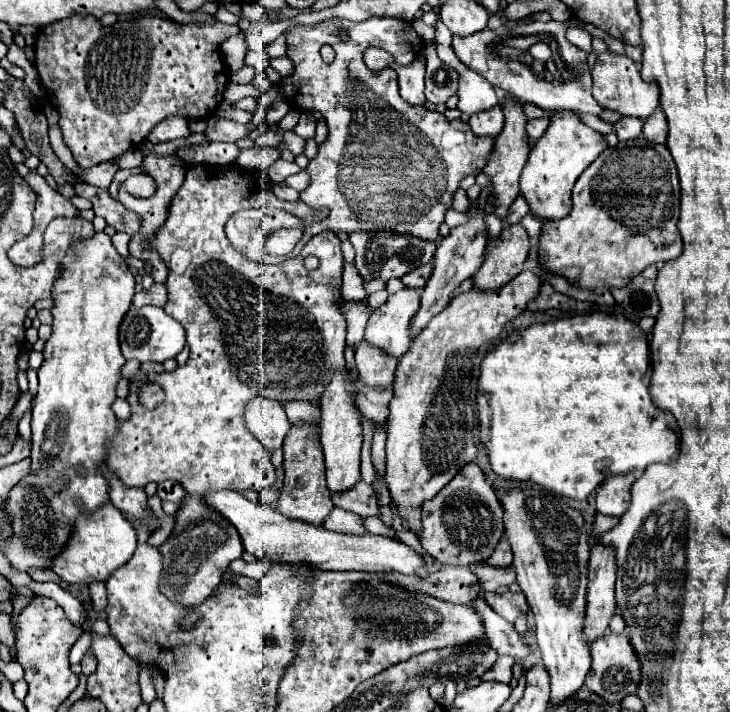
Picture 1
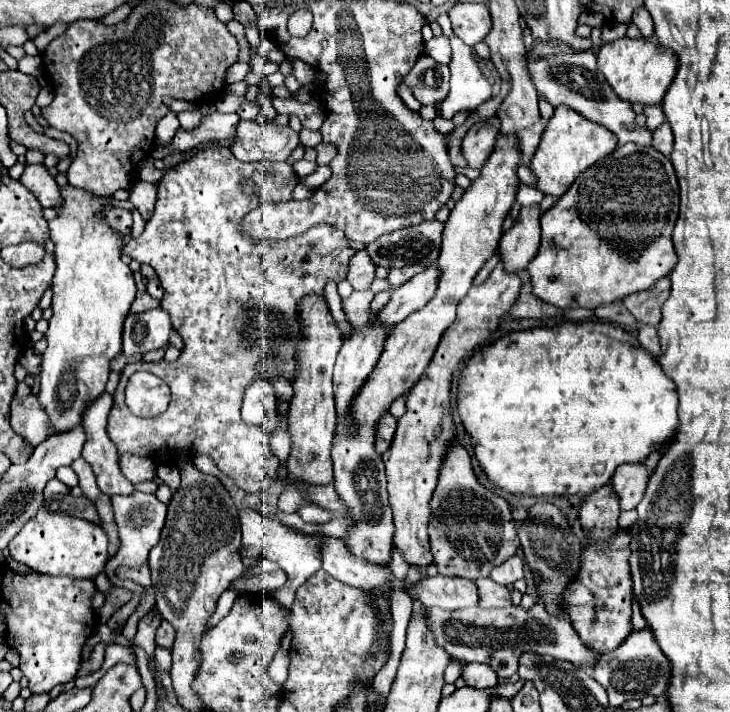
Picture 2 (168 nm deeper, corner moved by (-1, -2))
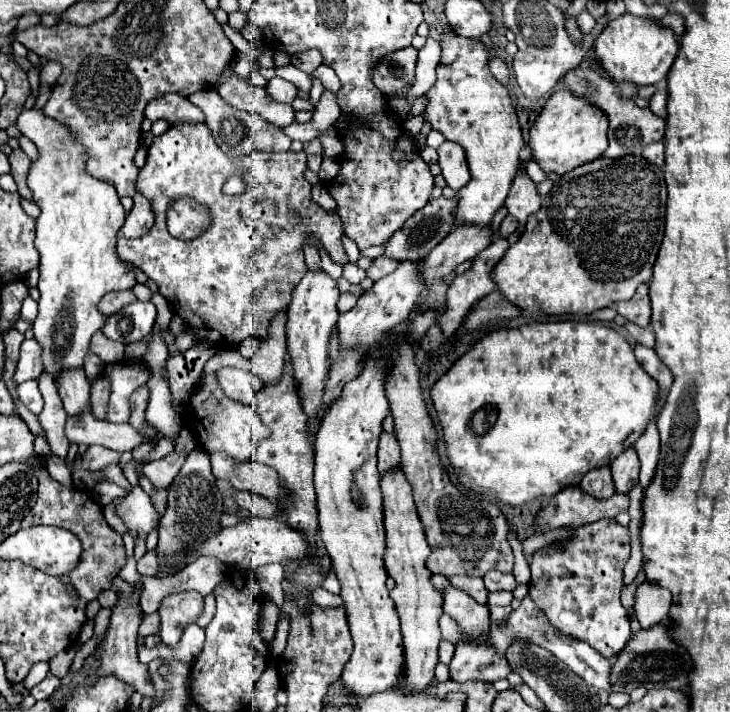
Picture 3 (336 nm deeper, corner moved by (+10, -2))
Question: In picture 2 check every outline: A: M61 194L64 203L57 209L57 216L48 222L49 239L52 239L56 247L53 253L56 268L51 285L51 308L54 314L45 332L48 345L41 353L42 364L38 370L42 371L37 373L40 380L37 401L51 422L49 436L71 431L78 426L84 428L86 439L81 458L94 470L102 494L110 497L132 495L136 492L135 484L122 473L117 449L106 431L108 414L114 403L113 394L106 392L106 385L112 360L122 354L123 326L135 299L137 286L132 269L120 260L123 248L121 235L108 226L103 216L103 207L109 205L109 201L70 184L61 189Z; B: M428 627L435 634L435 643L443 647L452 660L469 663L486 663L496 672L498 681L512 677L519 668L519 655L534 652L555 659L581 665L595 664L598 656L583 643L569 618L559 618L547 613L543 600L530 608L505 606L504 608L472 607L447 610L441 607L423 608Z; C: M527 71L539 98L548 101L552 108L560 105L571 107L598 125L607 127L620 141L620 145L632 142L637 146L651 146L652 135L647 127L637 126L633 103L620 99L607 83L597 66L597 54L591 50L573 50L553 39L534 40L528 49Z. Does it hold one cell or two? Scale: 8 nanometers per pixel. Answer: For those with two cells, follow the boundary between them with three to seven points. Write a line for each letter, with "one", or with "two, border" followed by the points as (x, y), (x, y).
A: two, border (105, 392), (102, 392), (83, 411), (82, 425)
B: one
C: one

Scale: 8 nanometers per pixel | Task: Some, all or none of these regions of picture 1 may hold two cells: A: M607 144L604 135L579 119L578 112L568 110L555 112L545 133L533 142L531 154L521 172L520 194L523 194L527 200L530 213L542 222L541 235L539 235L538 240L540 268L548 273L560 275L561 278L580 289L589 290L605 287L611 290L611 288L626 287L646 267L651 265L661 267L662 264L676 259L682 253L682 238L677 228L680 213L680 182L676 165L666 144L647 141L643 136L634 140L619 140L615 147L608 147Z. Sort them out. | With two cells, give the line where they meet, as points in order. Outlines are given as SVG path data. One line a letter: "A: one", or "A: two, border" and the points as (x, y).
A: two, border (608, 148), (576, 179), (571, 189), (570, 211), (561, 218), (547, 219), (542, 222)

